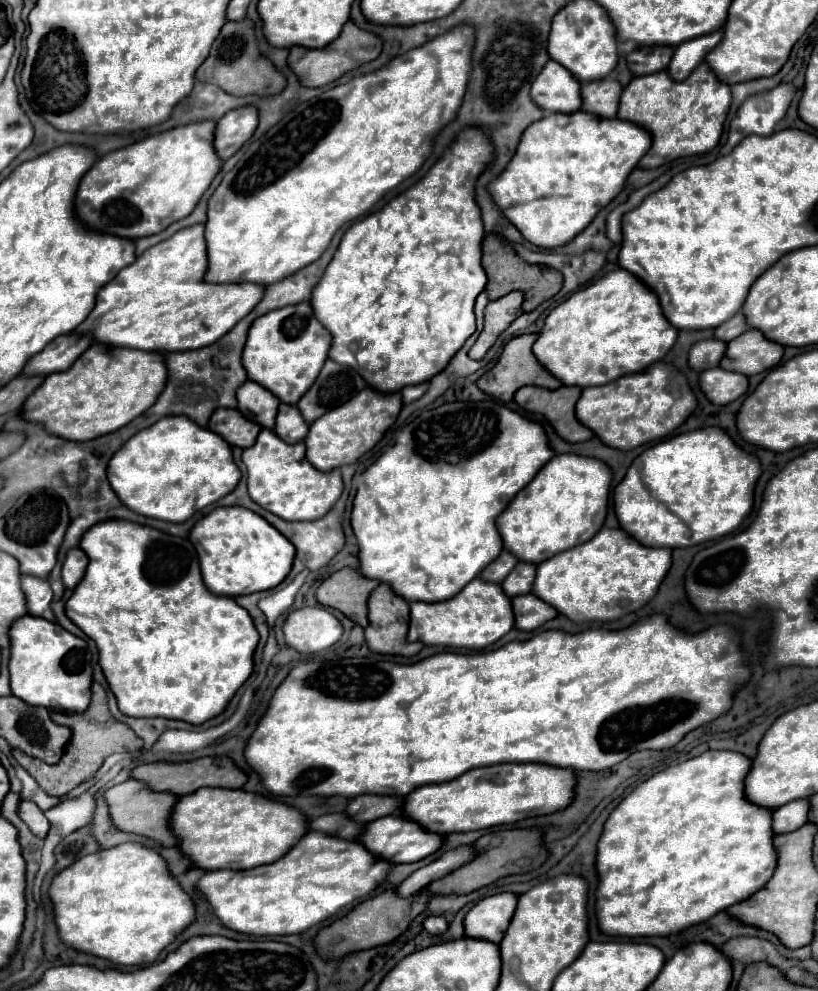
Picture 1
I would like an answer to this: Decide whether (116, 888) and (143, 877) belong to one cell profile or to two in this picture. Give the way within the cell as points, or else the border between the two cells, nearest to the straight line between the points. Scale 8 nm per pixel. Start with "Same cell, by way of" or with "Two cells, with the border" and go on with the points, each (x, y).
Same cell, by way of (129, 887)

